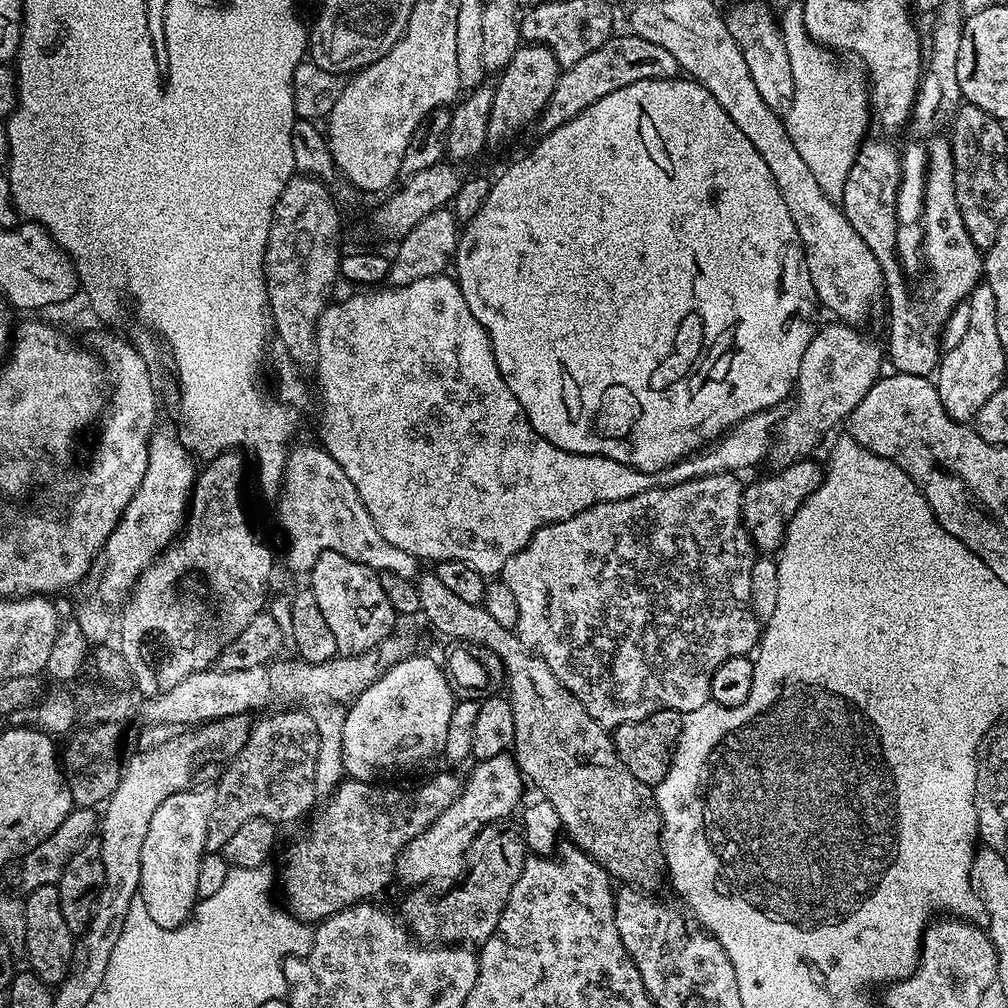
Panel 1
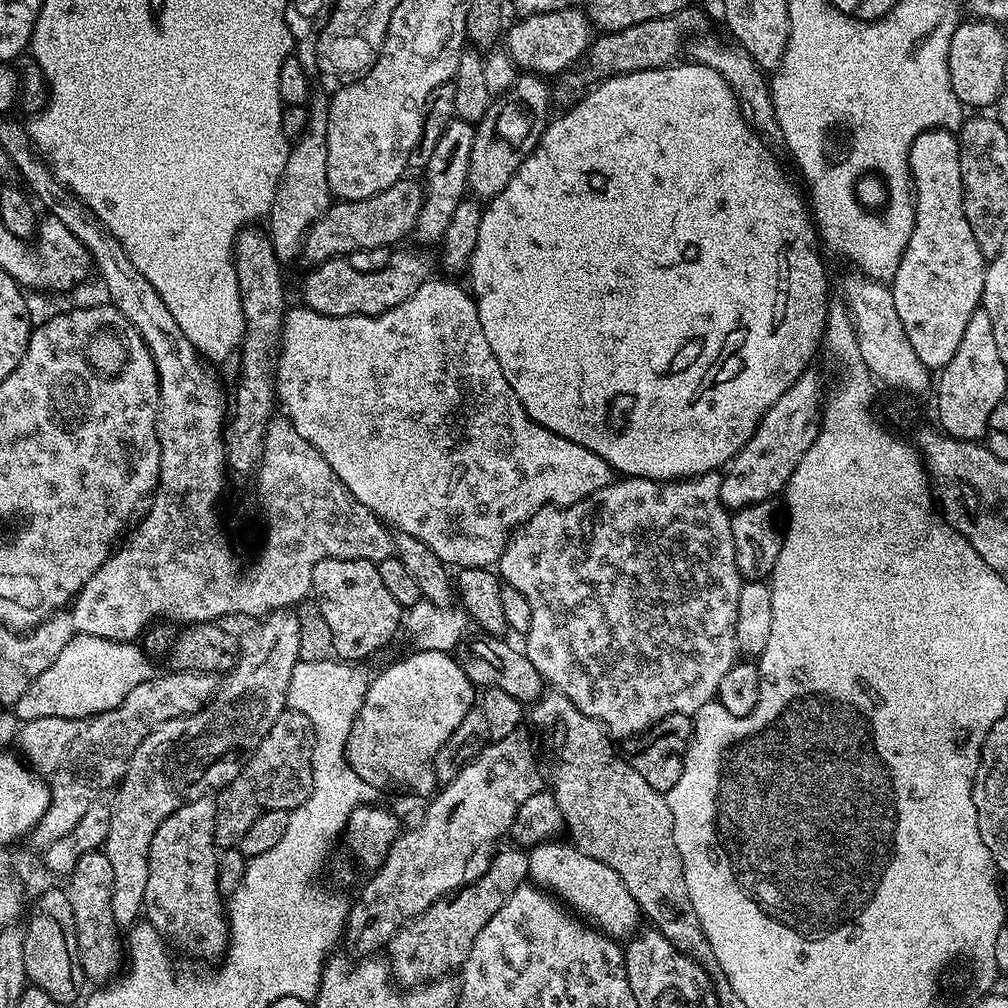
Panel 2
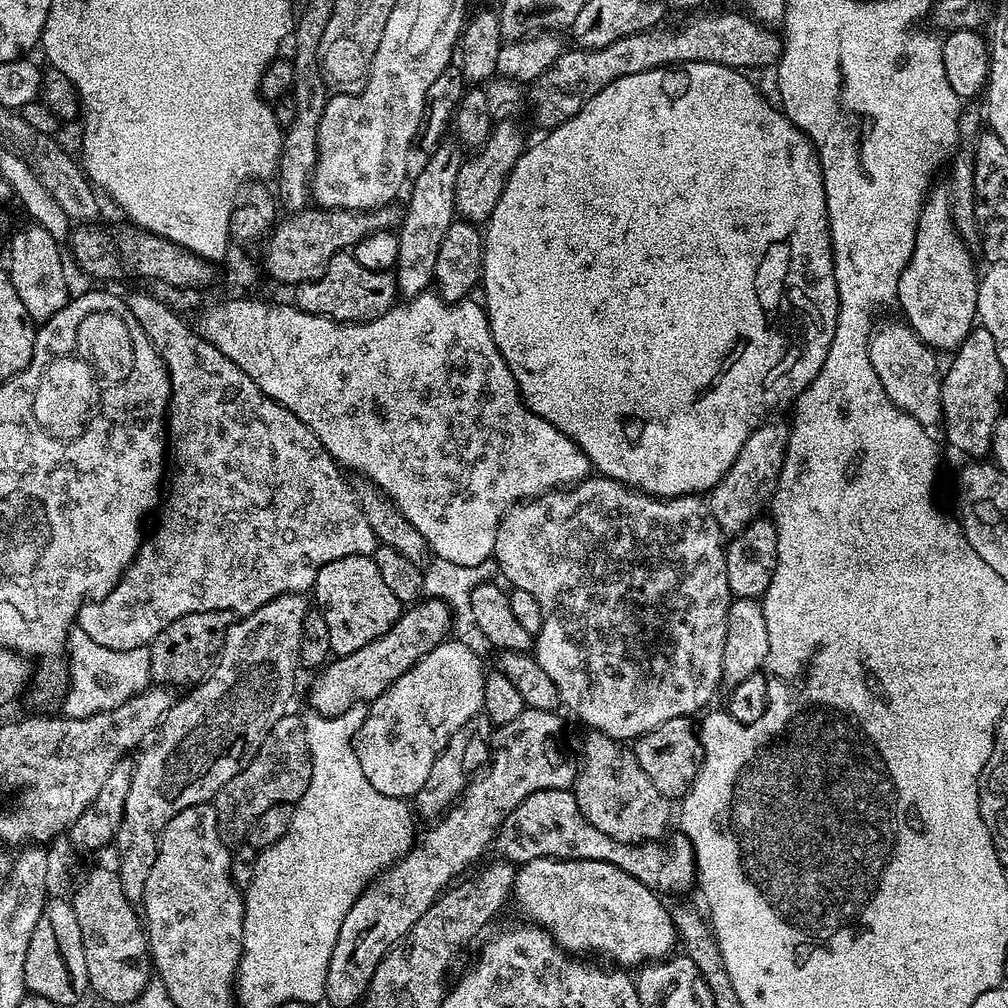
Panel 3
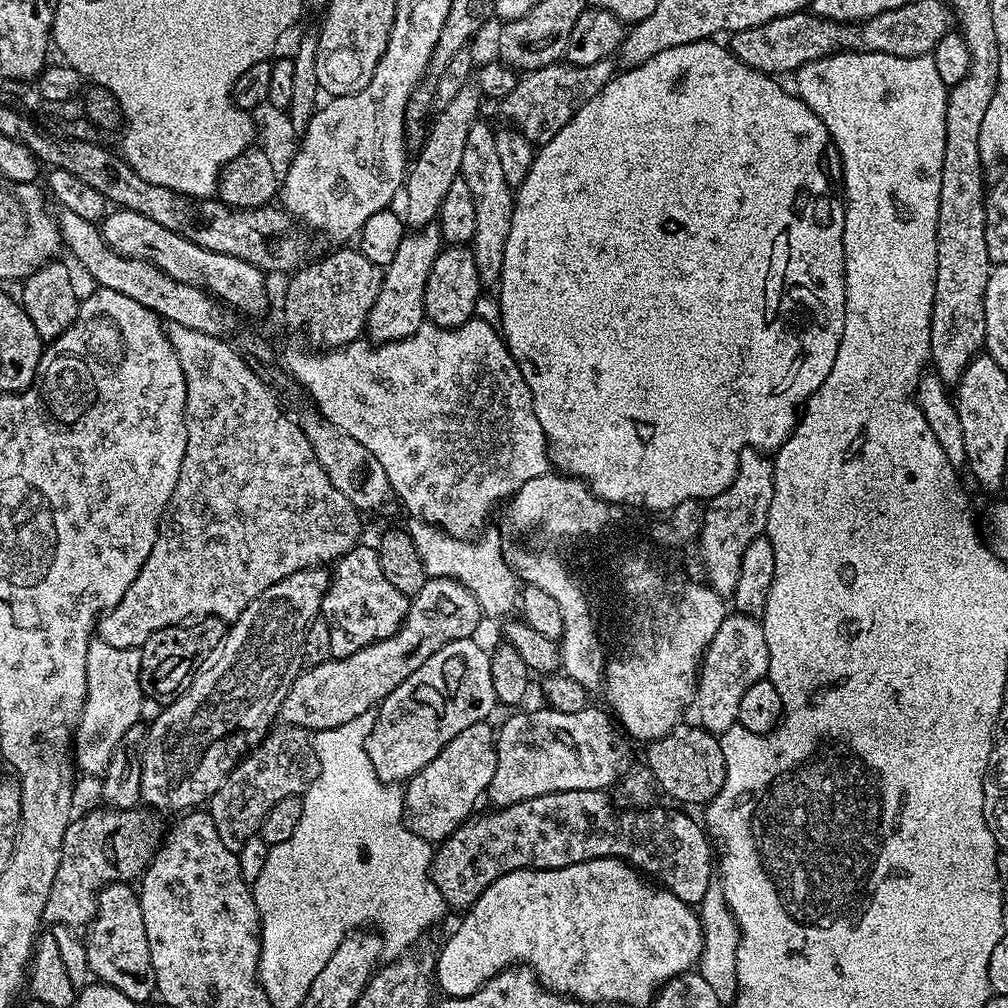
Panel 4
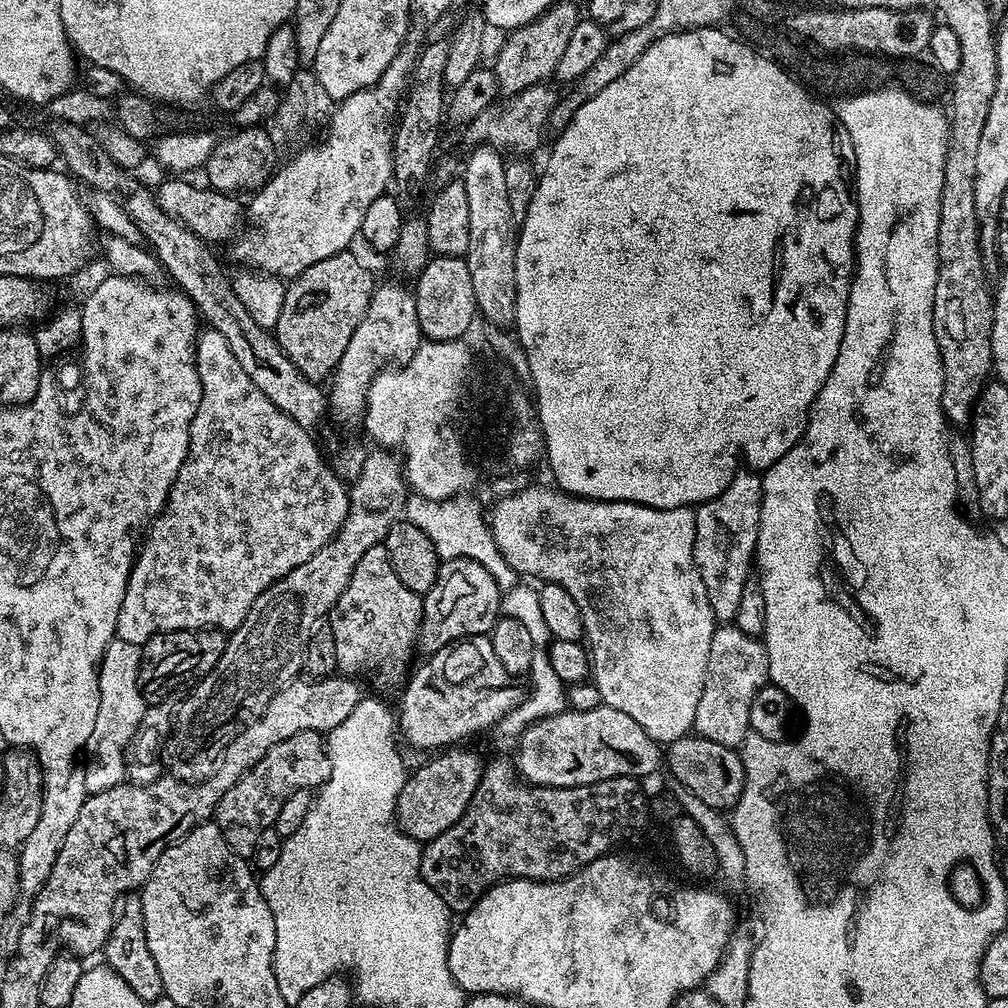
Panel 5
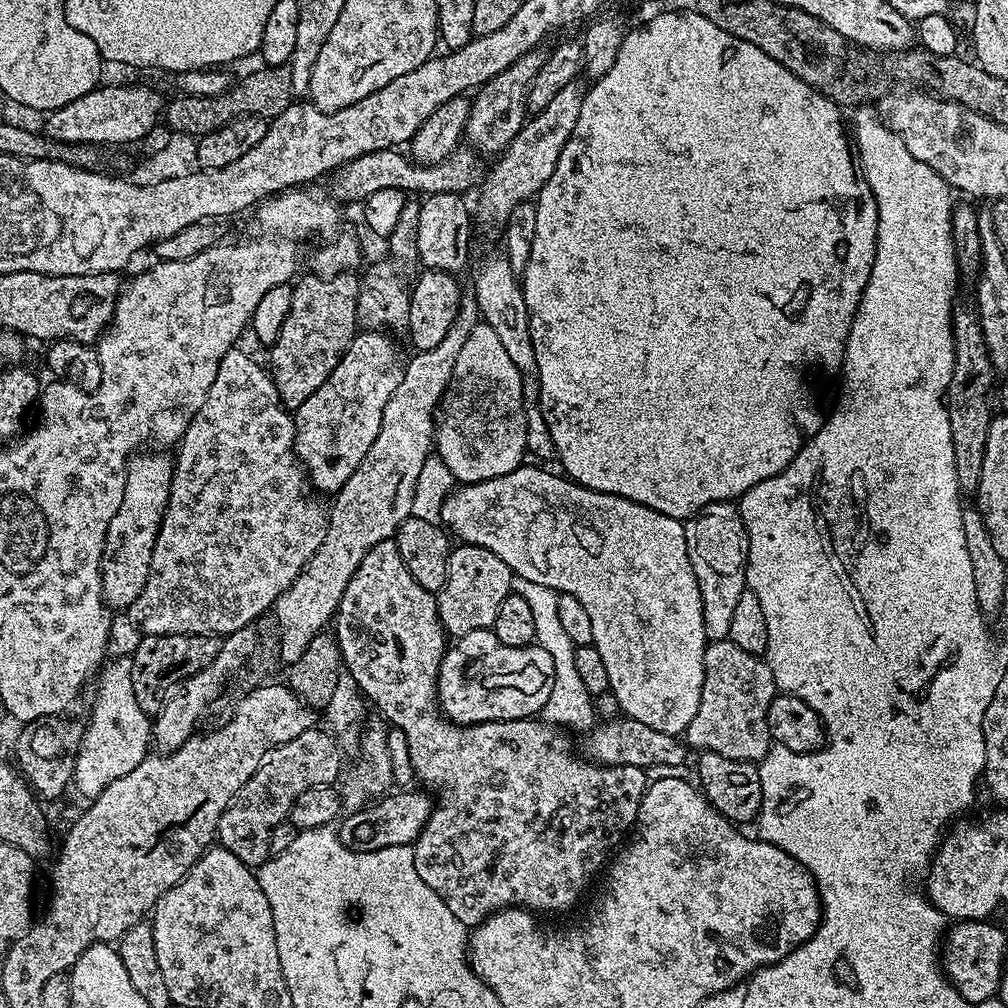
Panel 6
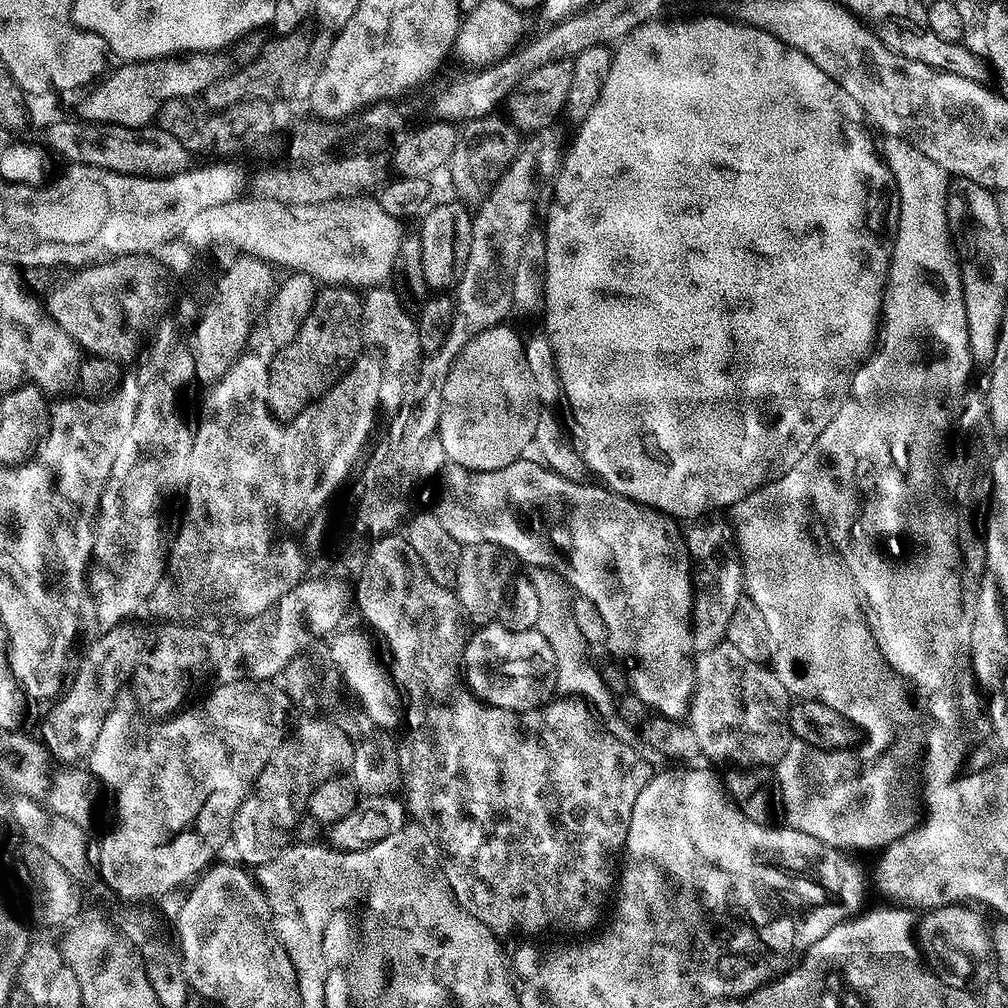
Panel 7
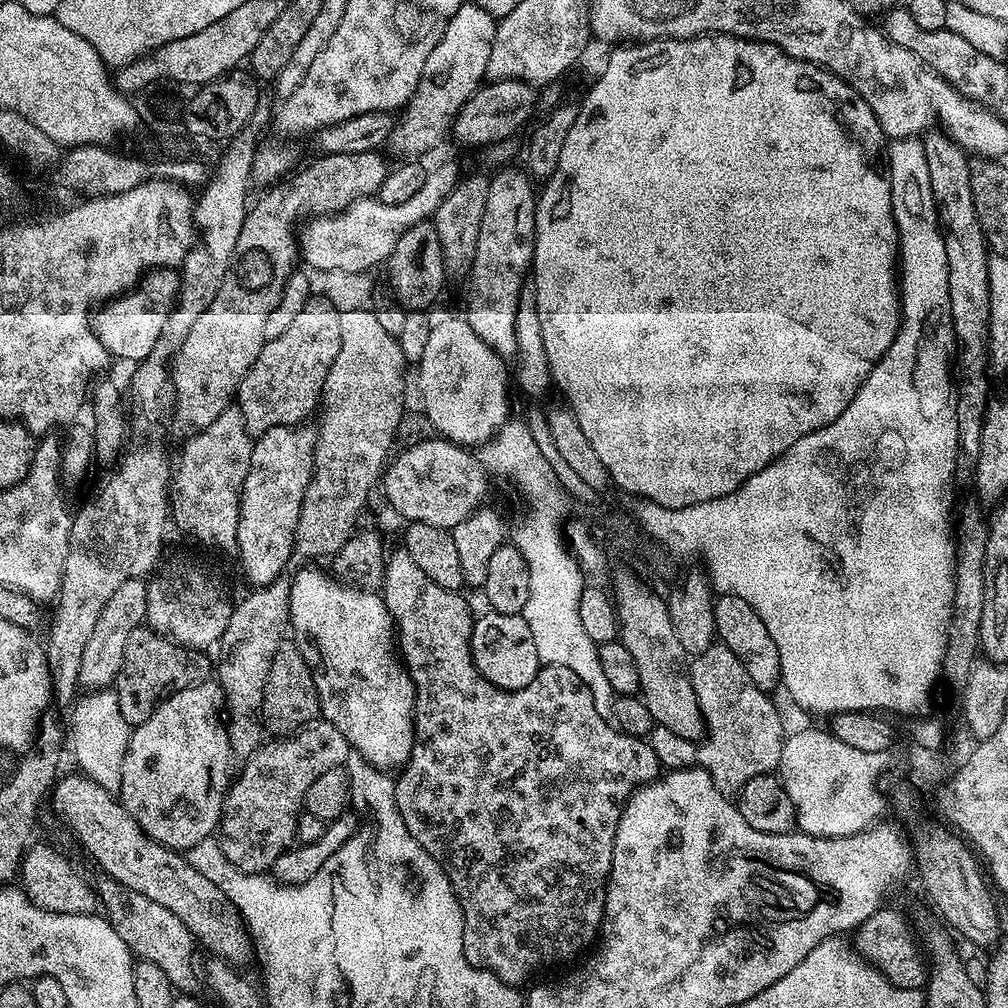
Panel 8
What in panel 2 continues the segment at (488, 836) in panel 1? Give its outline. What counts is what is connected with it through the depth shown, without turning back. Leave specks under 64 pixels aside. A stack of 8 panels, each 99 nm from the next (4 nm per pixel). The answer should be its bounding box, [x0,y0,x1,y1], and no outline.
[386,846,529,986]

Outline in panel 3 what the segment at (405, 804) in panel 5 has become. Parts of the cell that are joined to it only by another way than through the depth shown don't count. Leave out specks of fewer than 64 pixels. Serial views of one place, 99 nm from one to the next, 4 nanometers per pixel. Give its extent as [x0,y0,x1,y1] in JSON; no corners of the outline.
[414,714,494,822]

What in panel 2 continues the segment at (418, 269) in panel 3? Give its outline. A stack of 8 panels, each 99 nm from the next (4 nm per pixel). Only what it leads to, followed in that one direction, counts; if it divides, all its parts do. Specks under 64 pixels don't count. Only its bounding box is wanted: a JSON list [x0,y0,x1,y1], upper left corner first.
[414,118,475,244]

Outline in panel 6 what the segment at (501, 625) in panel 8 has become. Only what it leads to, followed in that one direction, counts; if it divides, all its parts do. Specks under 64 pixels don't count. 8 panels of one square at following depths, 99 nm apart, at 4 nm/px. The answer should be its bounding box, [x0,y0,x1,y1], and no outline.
[436,628,554,724]

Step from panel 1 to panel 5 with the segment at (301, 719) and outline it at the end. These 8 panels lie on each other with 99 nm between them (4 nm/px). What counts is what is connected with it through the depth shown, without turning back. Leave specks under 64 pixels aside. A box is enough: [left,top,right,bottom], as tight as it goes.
[214,732,332,858]

